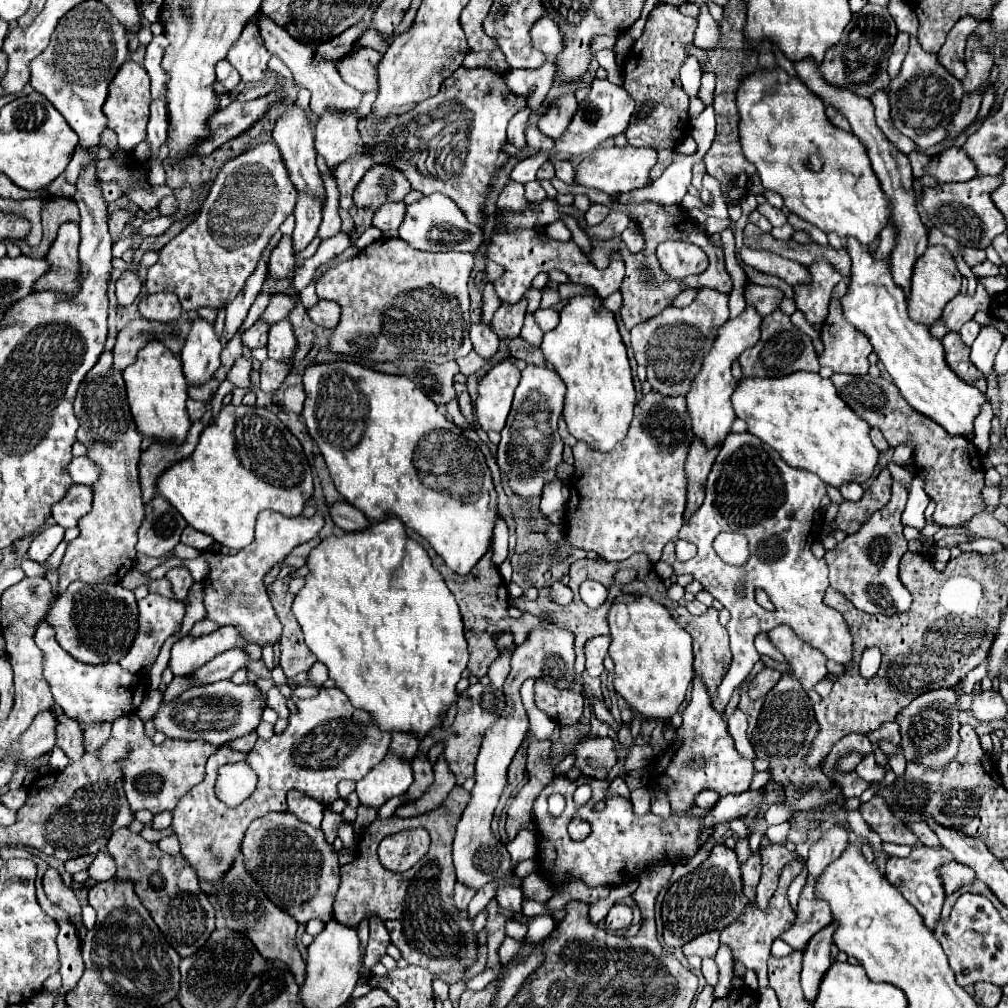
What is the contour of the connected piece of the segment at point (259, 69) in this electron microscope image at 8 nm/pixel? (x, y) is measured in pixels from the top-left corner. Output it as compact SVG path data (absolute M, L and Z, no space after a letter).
M253 21L247 23L241 37L231 45L227 61L239 71L243 83L259 83L269 71L269 51L263 47L263 39Z

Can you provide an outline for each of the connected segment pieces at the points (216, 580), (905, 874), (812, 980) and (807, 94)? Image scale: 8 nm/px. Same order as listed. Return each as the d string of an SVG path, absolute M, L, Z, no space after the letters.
M263 511L257 519L257 535L251 545L237 551L235 555L203 553L211 571L203 581L205 587L205 609L207 619L219 625L233 625L247 643L261 647L273 645L281 637L283 625L279 623L275 609L269 603L263 577L271 567L281 563L297 545L313 539L323 527L323 515L317 511L311 519L305 517L283 517L273 511Z
M919 845L911 851L909 857L891 857L887 861L887 879L891 885L895 885L905 897L907 901L919 911L919 915L925 919L925 925L929 929L935 927L939 915L941 915L941 907L943 907L943 901L945 901L945 891L943 891L943 885L941 885L941 879L939 879L939 867L943 863L949 863L953 861L953 855L947 851L947 849L931 849L931 847L925 847L925 845Z
M833 923L829 927L825 927L819 935L815 935L811 939L811 943L805 947L805 955L803 955L803 971L801 971L801 987L803 987L803 995L809 1003L815 1003L817 993L819 993L819 983L823 979L823 975L829 971L831 967L831 957L829 951L833 947L831 935L833 935Z
M779 67L775 71L759 71L743 79L737 95L739 107L739 135L743 155L757 167L765 189L779 193L789 213L819 227L825 233L837 233L841 239L855 237L859 243L869 245L877 239L879 231L891 219L887 195L879 187L879 179L871 169L865 145L853 133L841 131L825 115L825 103L813 95L797 77L787 75Z

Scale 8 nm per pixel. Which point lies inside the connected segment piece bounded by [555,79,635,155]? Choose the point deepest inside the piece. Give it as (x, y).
(608, 109)

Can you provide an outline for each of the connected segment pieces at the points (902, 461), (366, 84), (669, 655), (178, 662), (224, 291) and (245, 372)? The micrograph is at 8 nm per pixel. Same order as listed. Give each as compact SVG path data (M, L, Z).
M909 442L899 445L894 449L893 461L901 466L905 466L908 460L911 458L913 449Z
M359 49L351 57L343 57L335 61L339 75L351 87L361 93L377 91L377 65L381 61L381 53L373 49Z
M621 595L609 611L609 627L613 637L609 655L615 661L615 691L643 717L671 719L693 681L693 651L687 631L671 619L661 603L647 599L645 595L641 599Z
M221 627L215 633L201 637L181 637L171 647L169 669L173 671L173 675L189 675L215 655L243 643L245 641L239 639L239 633L233 627Z
M273 141L259 143L255 149L249 149L243 155L227 161L219 171L197 219L187 229L183 229L175 239L171 239L159 251L159 261L153 267L149 267L145 281L147 291L175 293L185 311L197 311L201 307L213 307L213 309L227 307L243 291L247 277L257 269L261 251L269 243L271 235L279 229L279 225L287 219L287 215L293 213L295 199L297 191L289 181L283 159Z
M239 357L235 361L235 365L231 367L231 371L227 373L227 381L231 381L235 387L241 387L241 389L247 389L251 383L249 383L249 373L251 373L251 359L249 357Z

